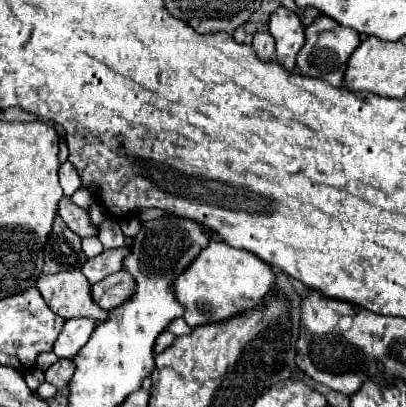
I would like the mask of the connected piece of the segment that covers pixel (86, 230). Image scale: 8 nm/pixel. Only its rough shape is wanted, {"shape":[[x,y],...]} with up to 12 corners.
{"shape":[[66,195],[58,203],[58,215],[80,237],[98,235],[88,213]]}

